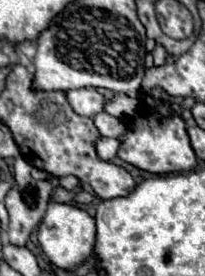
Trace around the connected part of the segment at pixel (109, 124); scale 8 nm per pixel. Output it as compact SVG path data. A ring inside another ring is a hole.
M105 111L93 115L91 119L93 119L95 127L99 129L99 133L103 137L119 137L123 133L123 129L125 129L125 123L121 119L117 119L117 117L113 117L113 115L105 113Z

